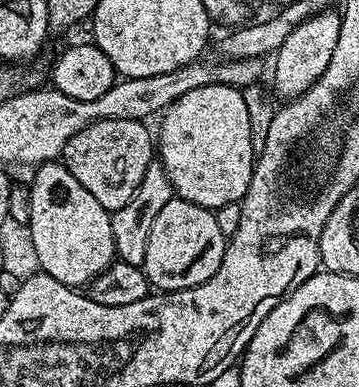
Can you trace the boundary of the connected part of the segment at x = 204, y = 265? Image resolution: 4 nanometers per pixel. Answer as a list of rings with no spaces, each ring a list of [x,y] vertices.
[[[172,198],[168,205],[160,209],[160,213],[152,216],[146,232],[148,249],[144,249],[141,268],[146,272],[151,288],[159,292],[183,291],[207,283],[216,273],[216,269],[220,269],[220,261],[224,261],[228,237],[220,233],[216,214],[209,207]]]

